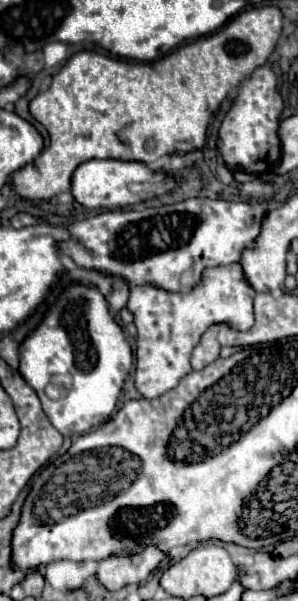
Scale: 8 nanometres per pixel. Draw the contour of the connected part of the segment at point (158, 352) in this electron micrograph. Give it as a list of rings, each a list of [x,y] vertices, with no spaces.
[[[240,264],[208,268],[208,272],[204,272],[204,282],[188,294],[168,292],[154,284],[134,286],[126,308],[134,314],[134,324],[138,328],[136,390],[144,398],[158,398],[176,388],[180,378],[192,372],[192,348],[210,324],[224,322],[236,330],[248,330],[254,324],[254,296],[256,290],[248,284]]]

